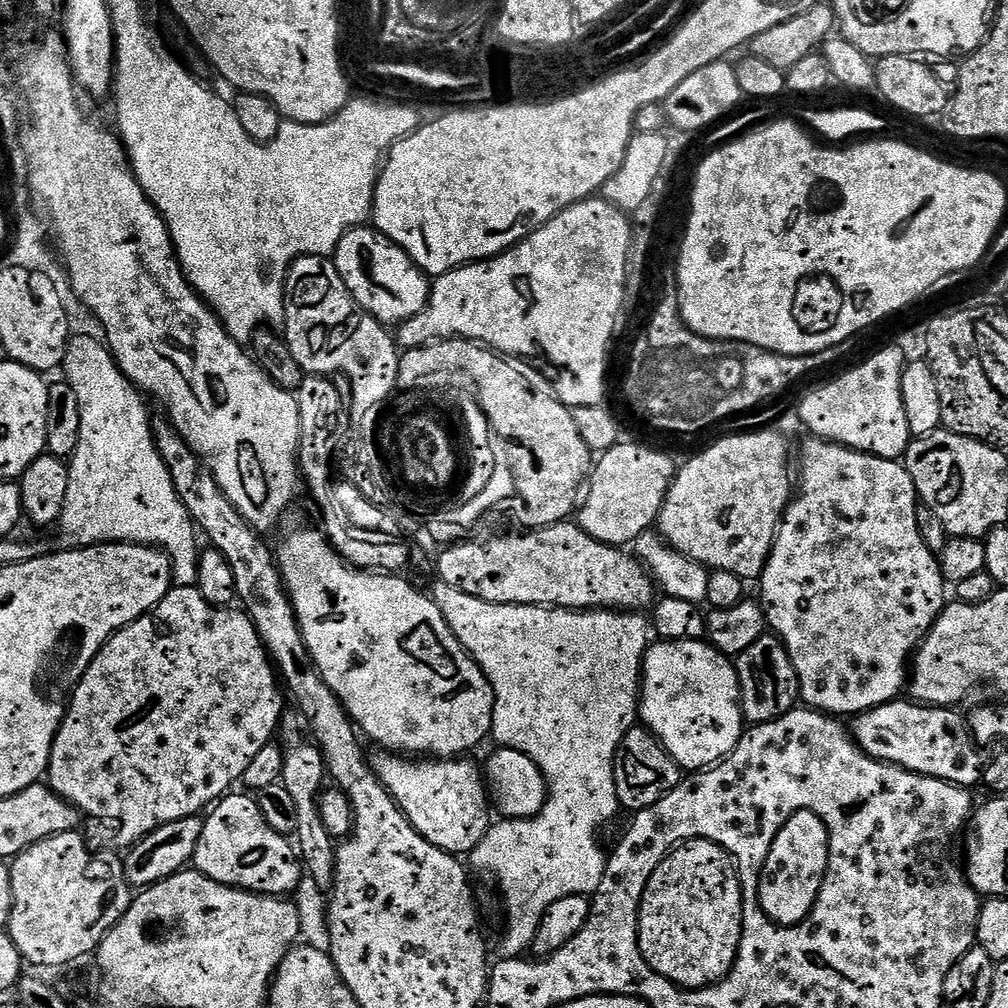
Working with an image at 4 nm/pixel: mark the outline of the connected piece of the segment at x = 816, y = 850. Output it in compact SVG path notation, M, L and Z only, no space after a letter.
M813 811L791 813L775 836L759 882L759 904L764 916L780 927L800 924L816 904L829 862L829 832Z

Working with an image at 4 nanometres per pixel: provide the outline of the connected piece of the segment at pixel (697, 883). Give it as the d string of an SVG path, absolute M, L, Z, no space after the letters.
M708 839L683 841L655 868L639 901L636 947L658 975L687 991L708 988L728 976L741 944L744 895L735 861L724 848Z

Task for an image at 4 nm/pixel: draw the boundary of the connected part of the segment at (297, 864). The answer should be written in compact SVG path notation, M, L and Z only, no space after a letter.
M228 794L223 797L204 816L204 829L202 838L198 838L198 850L194 861L195 871L208 876L214 882L225 884L231 888L242 888L245 892L258 892L261 896L287 897L300 884L300 872L302 876L302 864L298 859L298 852L292 848L289 837L278 834L262 818L262 810L258 810L255 799L248 796L232 796Z

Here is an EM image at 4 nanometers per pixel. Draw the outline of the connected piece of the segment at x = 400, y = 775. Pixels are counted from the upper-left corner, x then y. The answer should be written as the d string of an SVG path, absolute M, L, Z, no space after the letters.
M387 750L371 753L372 773L382 782L382 786L392 795L394 802L404 811L406 818L434 846L443 852L470 854L486 838L489 828L494 823L494 812L490 807L489 793L482 775L481 765L472 758L409 758Z

